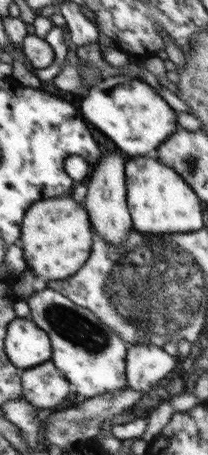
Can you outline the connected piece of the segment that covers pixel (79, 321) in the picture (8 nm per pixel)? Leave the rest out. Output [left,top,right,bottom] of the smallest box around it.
[26,287,128,400]

